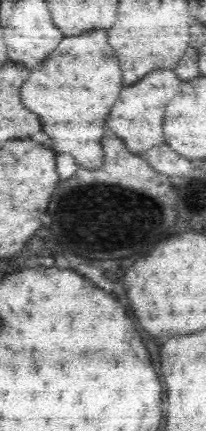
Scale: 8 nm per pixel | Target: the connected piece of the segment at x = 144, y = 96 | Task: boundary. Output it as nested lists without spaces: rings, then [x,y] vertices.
[[[154,70],[149,72],[138,84],[124,86],[120,90],[120,98],[110,110],[110,116],[106,120],[108,128],[114,132],[122,142],[128,146],[128,150],[134,154],[141,154],[144,150],[150,150],[152,146],[158,146],[166,142],[163,132],[164,108],[174,96],[174,92],[180,86],[180,78],[170,70]]]

